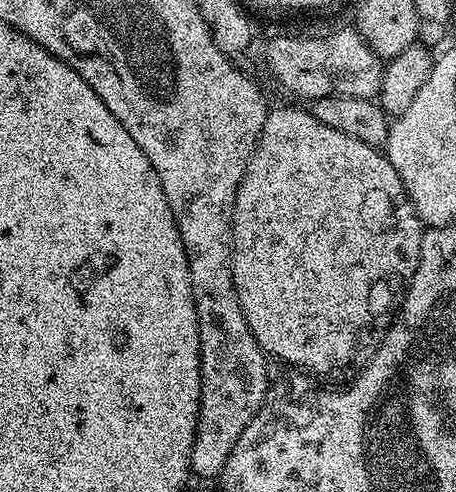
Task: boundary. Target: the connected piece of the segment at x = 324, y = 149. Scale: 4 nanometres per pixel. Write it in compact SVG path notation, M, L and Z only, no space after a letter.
M273 106L263 124L263 132L257 141L257 147L249 157L243 180L237 189L237 199L233 205L233 279L243 316L259 343L270 359L278 358L281 362L290 362L290 367L300 368L305 372L329 374L332 370L341 370L353 354L353 341L357 333L372 318L394 309L395 303L402 297L403 291L413 277L419 264L419 248L423 223L413 210L413 201L401 183L401 177L389 162L388 157L378 147L368 146L355 136L347 136L335 128L327 128L308 109L296 110L293 106Z

